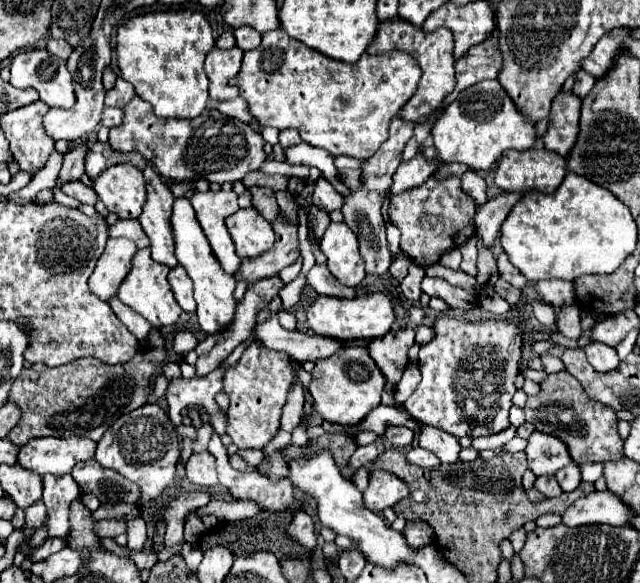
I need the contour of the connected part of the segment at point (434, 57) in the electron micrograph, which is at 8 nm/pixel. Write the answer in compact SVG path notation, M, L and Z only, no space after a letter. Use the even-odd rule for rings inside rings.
M385 20L379 24L379 30L377 30L377 36L373 40L373 44L367 48L369 54L383 54L383 52L389 52L389 50L401 50L401 52L407 52L409 56L413 56L421 68L421 82L419 82L419 88L415 90L415 94L409 98L409 102L401 108L399 112L399 118L405 120L405 122L415 122L415 124L423 124L429 114L433 110L439 110L443 106L443 98L447 94L453 92L455 88L455 70L453 70L453 64L455 64L455 58L453 58L453 36L447 28L439 28L435 32L429 32L425 36L425 32L413 24L407 24L405 20Z

